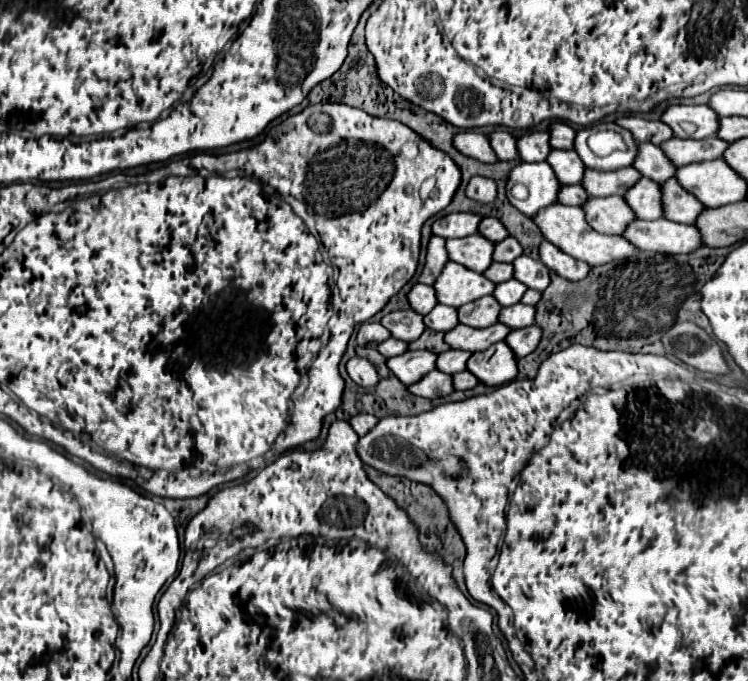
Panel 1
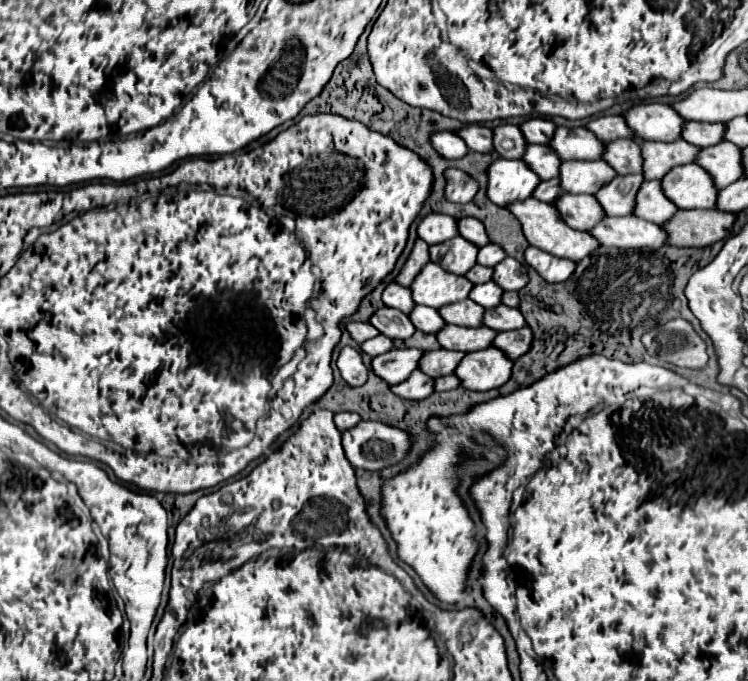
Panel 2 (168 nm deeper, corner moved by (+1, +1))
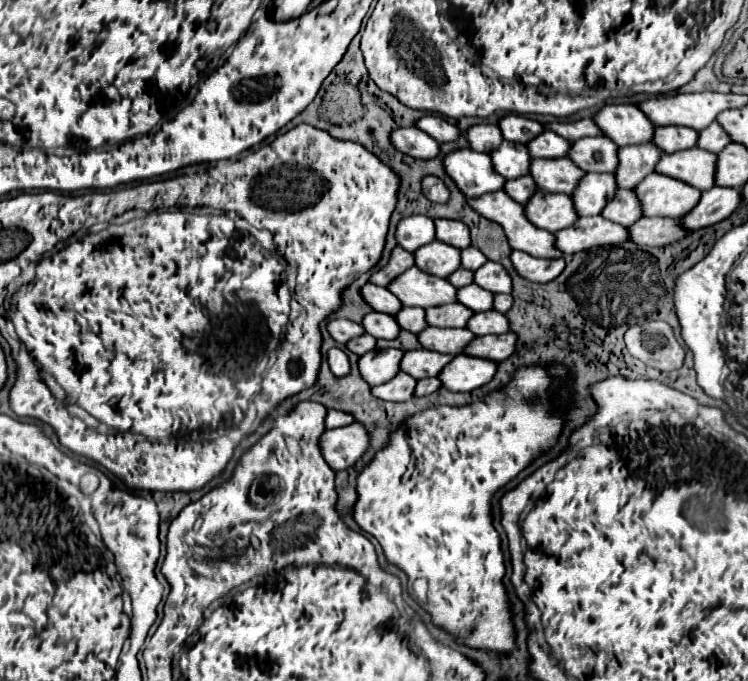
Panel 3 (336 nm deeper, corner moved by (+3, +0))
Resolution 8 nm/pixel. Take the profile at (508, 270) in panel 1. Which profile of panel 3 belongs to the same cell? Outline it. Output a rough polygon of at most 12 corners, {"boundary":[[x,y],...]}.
{"boundary":[[454,271],[448,277],[456,289],[474,283],[474,271]]}

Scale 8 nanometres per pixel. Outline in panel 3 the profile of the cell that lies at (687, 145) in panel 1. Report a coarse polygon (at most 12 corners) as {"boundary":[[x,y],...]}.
{"boundary":[[654,143],[620,147],[616,179],[636,187],[664,155]]}

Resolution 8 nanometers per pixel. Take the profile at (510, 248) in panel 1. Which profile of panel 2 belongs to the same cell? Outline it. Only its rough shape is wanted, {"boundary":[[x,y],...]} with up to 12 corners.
{"boundary":[[486,244],[478,250],[476,262],[496,266],[506,258],[496,244]]}

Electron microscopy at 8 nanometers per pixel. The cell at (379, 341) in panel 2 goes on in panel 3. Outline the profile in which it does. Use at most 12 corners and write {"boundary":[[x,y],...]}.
{"boundary":[[362,335],[348,341],[348,349],[364,355],[376,349],[372,335]]}

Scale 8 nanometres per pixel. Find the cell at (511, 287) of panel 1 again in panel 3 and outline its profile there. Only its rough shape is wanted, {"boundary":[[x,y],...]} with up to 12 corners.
{"boundary":[[476,283],[458,289],[458,301],[474,313],[490,311],[494,295]]}

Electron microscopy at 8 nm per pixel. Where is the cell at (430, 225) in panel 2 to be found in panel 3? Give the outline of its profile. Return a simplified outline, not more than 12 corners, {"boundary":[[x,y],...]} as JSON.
{"boundary":[[426,215],[398,223],[398,245],[414,253],[436,241],[436,225]]}

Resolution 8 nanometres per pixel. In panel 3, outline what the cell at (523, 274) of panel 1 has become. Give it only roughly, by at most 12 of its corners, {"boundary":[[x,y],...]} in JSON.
{"boundary":[[496,261],[476,271],[474,283],[512,293],[512,277]]}

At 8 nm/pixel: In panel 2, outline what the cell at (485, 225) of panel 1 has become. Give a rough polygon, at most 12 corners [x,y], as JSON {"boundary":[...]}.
{"boundary":[[460,218],[458,234],[474,246],[488,244],[486,230],[476,218]]}

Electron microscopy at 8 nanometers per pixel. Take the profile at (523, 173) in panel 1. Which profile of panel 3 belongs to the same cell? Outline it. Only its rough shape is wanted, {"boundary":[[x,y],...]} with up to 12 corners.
{"boundary":[[458,149],[446,173],[468,199],[504,189],[488,153]]}

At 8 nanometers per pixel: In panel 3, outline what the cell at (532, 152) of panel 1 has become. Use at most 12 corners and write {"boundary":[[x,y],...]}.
{"boundary":[[474,125],[466,131],[470,147],[492,153],[502,141],[498,125]]}

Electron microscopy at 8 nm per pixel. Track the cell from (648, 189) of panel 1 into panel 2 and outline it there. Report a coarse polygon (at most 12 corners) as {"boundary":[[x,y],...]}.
{"boundary":[[642,174],[614,176],[594,198],[606,216],[626,216]]}

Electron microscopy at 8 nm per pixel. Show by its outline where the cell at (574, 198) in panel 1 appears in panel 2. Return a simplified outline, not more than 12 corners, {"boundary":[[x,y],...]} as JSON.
{"boundary":[[558,178],[540,182],[532,198],[552,202],[560,196]]}

